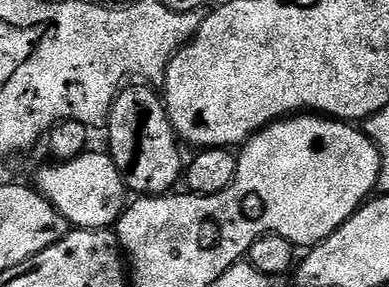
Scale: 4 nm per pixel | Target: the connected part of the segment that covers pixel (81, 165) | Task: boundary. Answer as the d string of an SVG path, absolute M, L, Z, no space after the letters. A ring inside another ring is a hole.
M88 150L76 160L51 162L48 168L43 168L36 174L33 184L37 191L65 217L68 225L75 228L111 228L118 223L124 209L129 204L129 198L127 198L129 189L123 183L121 174L111 161L110 155L103 150L100 152Z

